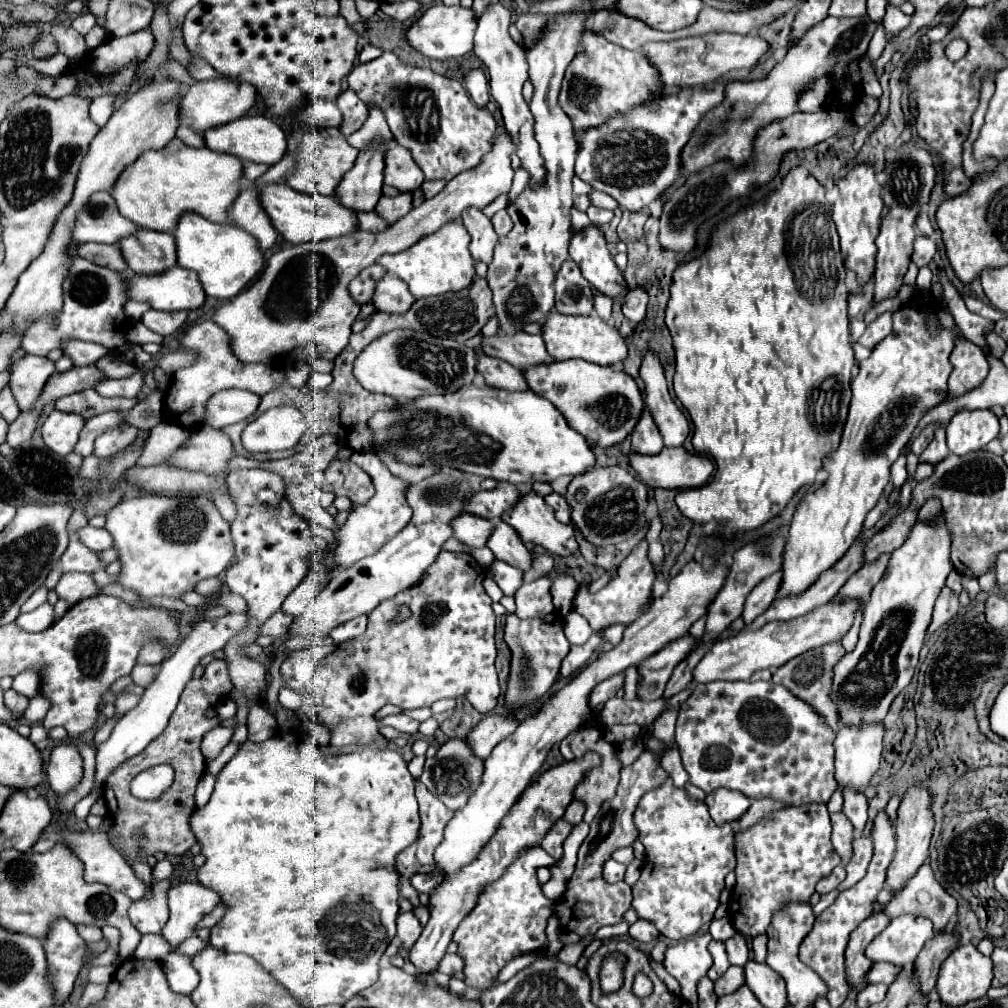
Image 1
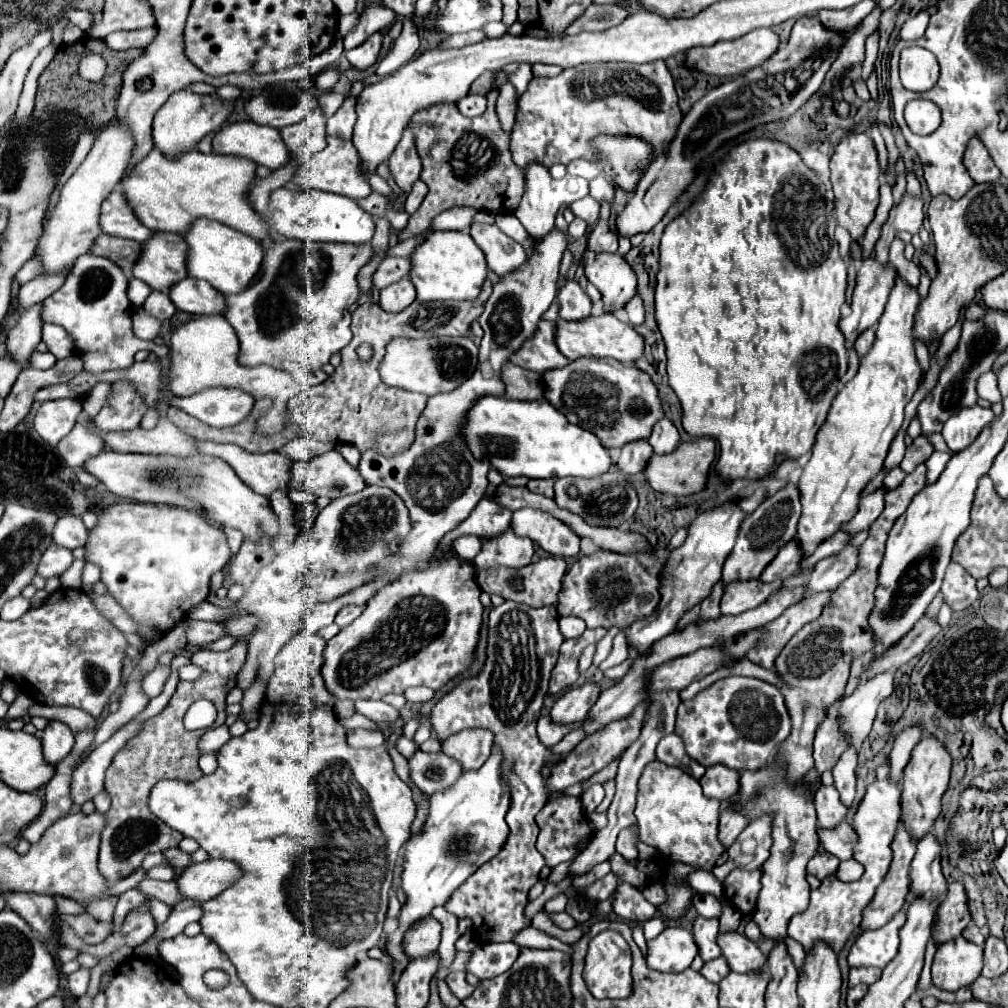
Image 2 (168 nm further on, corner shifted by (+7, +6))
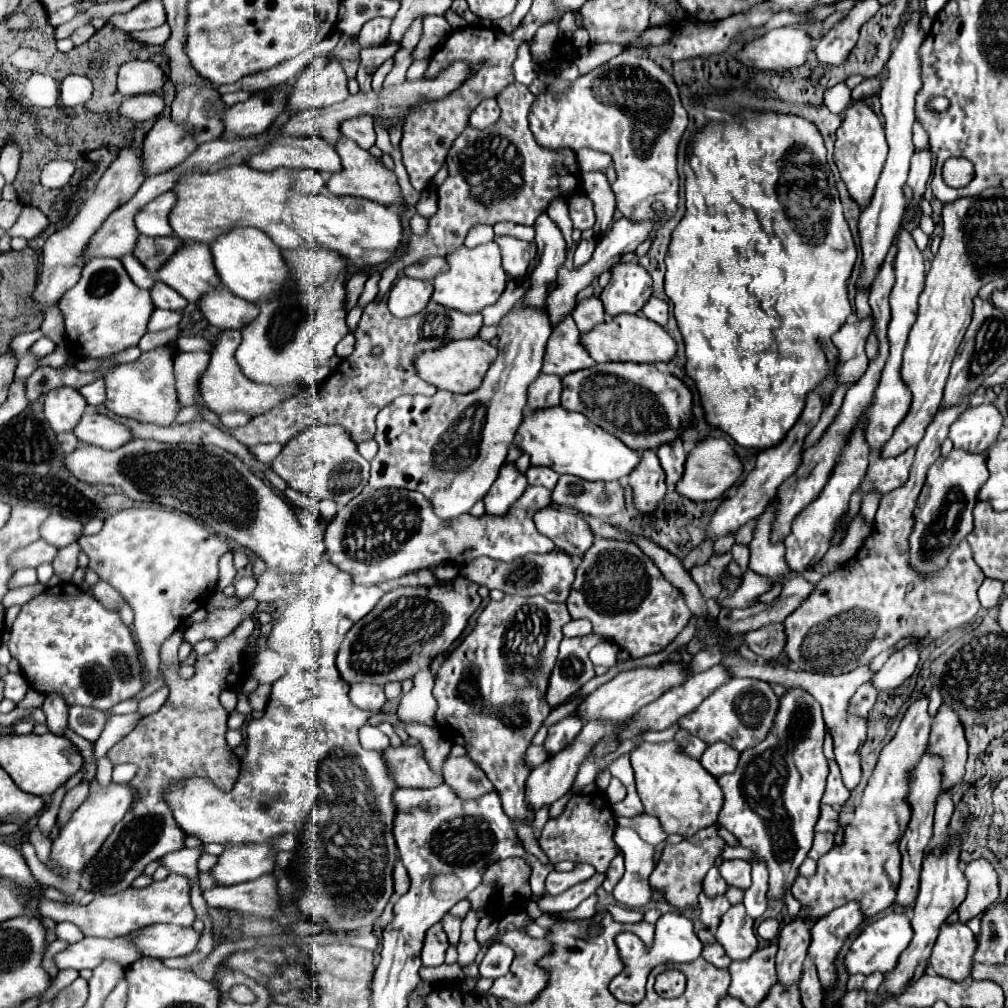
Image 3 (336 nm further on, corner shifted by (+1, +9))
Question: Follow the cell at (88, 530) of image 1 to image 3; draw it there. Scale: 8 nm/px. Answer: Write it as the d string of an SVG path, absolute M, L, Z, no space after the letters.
M53 514L43 522L41 538L53 544L55 548L63 548L71 542L77 542L81 536L81 530L83 530L83 524L79 520L71 520L71 518Z

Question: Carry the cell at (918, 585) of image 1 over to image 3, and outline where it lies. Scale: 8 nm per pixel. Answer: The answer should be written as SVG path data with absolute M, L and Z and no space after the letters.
M951 450L943 460L939 458L927 472L925 486L915 506L915 528L911 534L911 566L929 574L941 570L947 558L959 546L959 542L973 530L973 506L977 502L979 488L987 482L989 472L985 466L985 454L969 454L963 450Z

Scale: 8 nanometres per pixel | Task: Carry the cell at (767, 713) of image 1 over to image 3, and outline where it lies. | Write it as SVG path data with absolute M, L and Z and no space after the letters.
M731 678L721 688L717 688L711 698L707 698L697 710L679 720L681 728L701 738L705 744L723 740L737 752L753 748L763 742L773 726L773 718L779 708L779 698L773 694L767 682L757 678Z

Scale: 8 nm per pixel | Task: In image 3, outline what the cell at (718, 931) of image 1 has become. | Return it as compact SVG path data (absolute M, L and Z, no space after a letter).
M713 866L713 868L707 872L707 876L705 876L705 880L703 880L703 890L705 890L709 896L713 896L713 894L717 896L717 894L725 894L725 892L727 892L727 882L723 882L717 866Z

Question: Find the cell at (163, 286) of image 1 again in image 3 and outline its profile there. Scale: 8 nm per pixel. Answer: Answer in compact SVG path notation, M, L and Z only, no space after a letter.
M225 286L209 292L197 306L209 324L221 330L241 330L259 316L259 306L253 302L243 302L243 298L235 298L235 294L231 294Z

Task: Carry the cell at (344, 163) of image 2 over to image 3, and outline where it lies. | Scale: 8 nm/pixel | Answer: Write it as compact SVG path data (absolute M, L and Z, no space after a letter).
M341 138L339 144L335 146L335 150L343 162L343 170L329 178L329 182L327 182L329 192L333 192L335 196L369 198L369 200L385 204L385 206L403 204L403 194L401 194L401 188L397 184L397 176L393 170L387 170L377 158L373 158L367 150L355 146L355 142L351 142L349 138Z

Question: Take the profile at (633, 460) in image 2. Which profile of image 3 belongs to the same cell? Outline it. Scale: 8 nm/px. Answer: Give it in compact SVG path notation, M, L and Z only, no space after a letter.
M653 450L643 452L639 466L629 474L629 486L633 488L633 506L641 516L655 514L659 502L665 498L665 474L659 466L659 458Z

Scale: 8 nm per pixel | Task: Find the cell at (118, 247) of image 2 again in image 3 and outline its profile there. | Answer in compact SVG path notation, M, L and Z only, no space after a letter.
M139 236L137 246L133 250L133 256L149 270L151 276L183 246L183 240L177 236L167 236L167 238L149 238L149 236Z

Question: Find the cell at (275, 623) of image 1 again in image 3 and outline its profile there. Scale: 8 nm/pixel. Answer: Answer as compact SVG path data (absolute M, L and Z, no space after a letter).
M249 598L249 600L243 600L239 608L221 608L221 610L213 610L207 614L207 618L203 622L197 622L197 624L191 624L187 630L185 630L185 640L189 644L195 644L199 640L205 640L205 638L211 638L211 640L219 640L219 638L225 638L227 634L231 634L239 624L241 620L255 612L257 608L257 600L255 598Z

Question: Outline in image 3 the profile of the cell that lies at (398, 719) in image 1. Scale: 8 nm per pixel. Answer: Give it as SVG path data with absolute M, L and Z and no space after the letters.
M369 682L349 684L349 698L357 708L363 710L381 710L385 704L383 686L369 684Z

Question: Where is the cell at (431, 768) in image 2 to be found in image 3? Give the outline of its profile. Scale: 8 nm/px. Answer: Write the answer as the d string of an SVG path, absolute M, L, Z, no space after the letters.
M387 746L383 758L391 766L391 776L399 788L435 788L443 784L443 778L431 772L425 762L421 746Z

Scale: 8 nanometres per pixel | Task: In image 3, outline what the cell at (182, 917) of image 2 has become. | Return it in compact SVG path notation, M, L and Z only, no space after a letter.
M83 938L81 942L71 944L67 950L55 954L53 962L59 970L67 970L67 968L93 970L103 960L113 960L113 962L119 962L123 968L127 968L131 962L139 960L139 956L141 954L135 952L135 948L129 944L127 938L115 938L115 940Z

